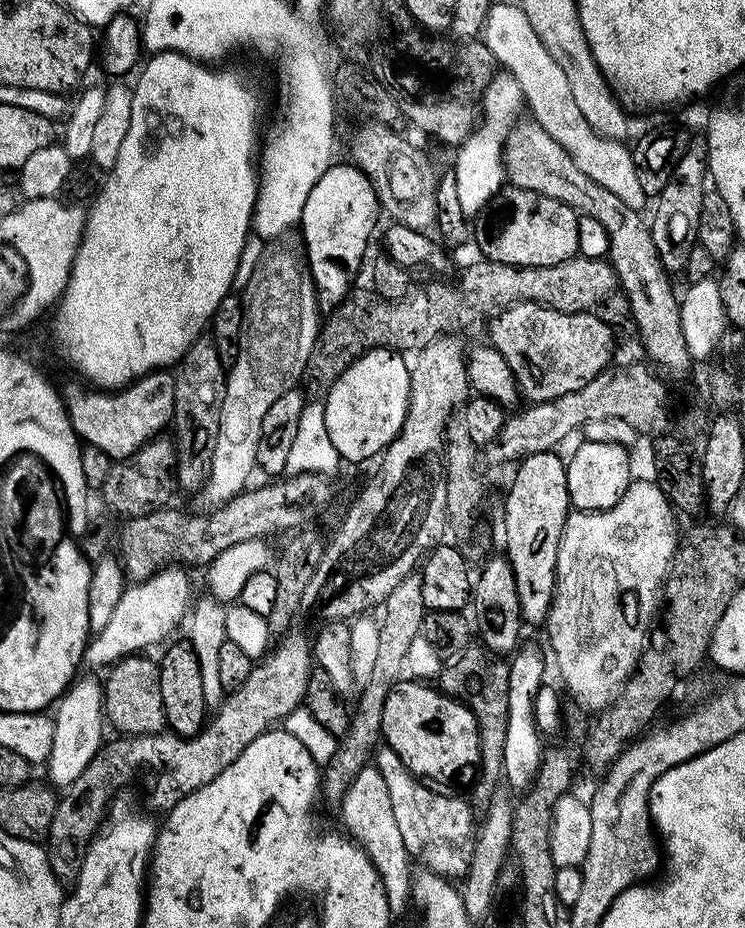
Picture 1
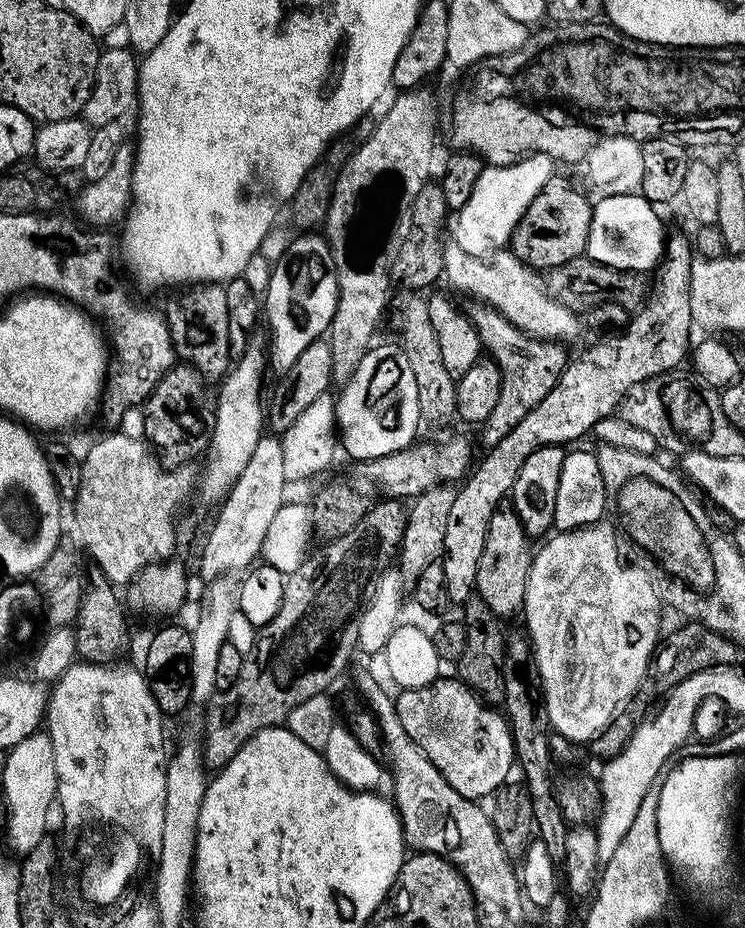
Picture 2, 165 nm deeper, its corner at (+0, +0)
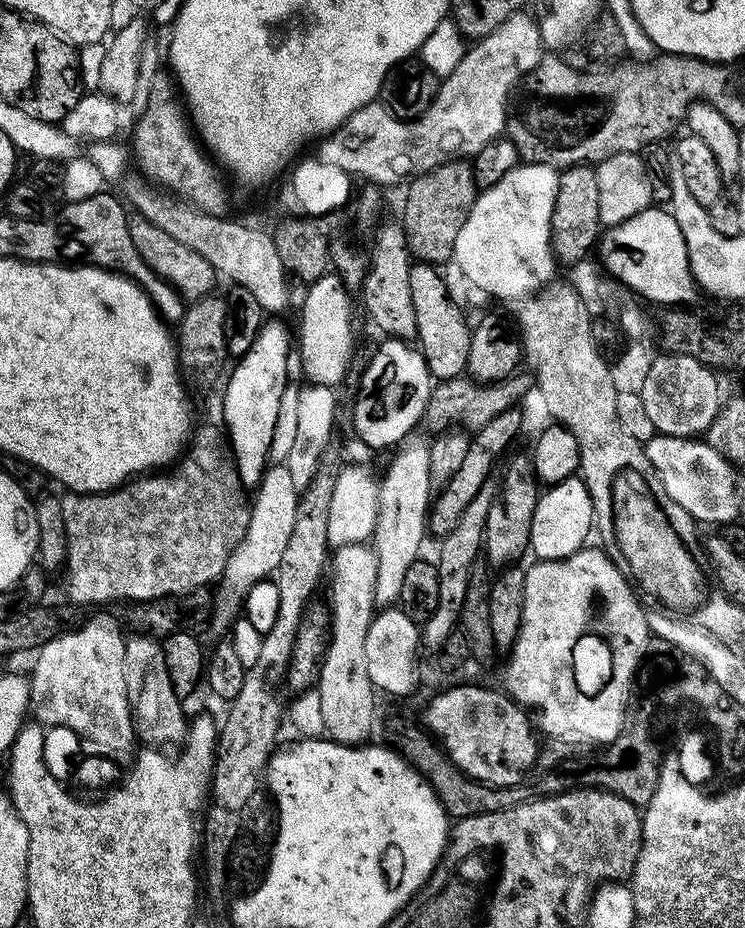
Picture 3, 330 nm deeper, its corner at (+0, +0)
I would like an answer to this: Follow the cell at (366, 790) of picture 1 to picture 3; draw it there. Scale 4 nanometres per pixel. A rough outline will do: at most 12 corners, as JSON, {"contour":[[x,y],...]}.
{"contour":[[375,547],[331,553],[318,681],[325,733],[369,739],[377,693],[366,666]]}

